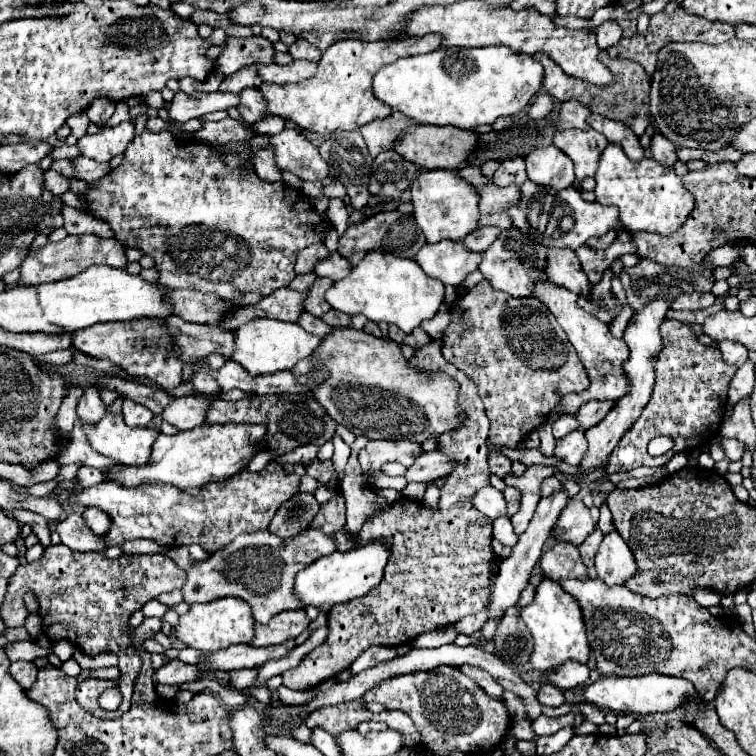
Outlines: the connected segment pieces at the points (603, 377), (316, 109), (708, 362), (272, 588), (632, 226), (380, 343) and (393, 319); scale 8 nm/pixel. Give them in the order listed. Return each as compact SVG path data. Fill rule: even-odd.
M540 281L540 283L536 283L536 297L540 301L544 301L544 305L556 315L560 327L568 335L570 343L574 345L574 349L576 349L576 353L578 353L580 361L584 363L584 367L588 371L588 377L590 377L590 389L582 391L579 394L568 394L560 399L558 405L554 407L554 411L550 413L548 421L554 423L562 415L574 415L590 399L616 399L618 401L620 397L624 397L630 391L628 389L630 383L628 383L624 367L622 367L624 361L628 359L628 345L626 345L626 341L624 339L616 339L610 333L610 329L608 329L606 323L598 321L594 315L586 313L584 309L578 309L578 305L576 305L578 295L572 293L572 291L568 291L568 289L564 289L564 287L558 287L558 285L550 283L550 281Z
M424 35L424 37L408 37L404 41L374 41L366 43L360 39L338 41L322 53L318 63L318 73L312 79L300 83L262 83L260 91L268 99L268 113L280 115L288 121L294 121L298 127L314 131L318 135L330 135L334 131L356 131L362 125L370 123L376 117L388 117L392 109L372 93L372 77L376 71L396 59L432 53L440 49L440 35Z
M664 321L660 325L660 335L664 341L662 357L658 355L658 375L656 385L652 391L650 403L644 407L640 419L632 425L632 429L624 435L624 439L616 445L616 451L612 451L608 459L608 473L616 471L630 471L640 465L646 467L662 467L668 457L680 451L690 451L712 437L718 435L724 409L726 409L726 393L728 385L732 381L732 375L736 373L734 365L724 363L722 353L716 347L708 347L698 343L698 335L692 331L690 323L682 321ZM640 433L656 433L656 435L640 435ZM658 435L670 435L676 445L668 455L662 457L650 457L646 451L646 445L650 439Z
M268 529L252 535L238 535L228 547L210 555L206 561L192 565L186 573L188 579L182 587L186 603L208 603L222 597L238 597L250 603L256 623L268 623L276 613L284 609L304 609L306 605L294 595L296 573L336 551L336 543L330 535L306 529L296 537L280 539Z
M608 145L600 157L600 167L596 173L596 201L602 205L616 205L620 209L620 221L624 223L624 229L628 231L648 231L648 233L660 233L660 235L672 235L682 227L682 223L688 219L688 215L694 209L694 195L682 185L680 177L674 173L672 167L660 165L654 159L642 159L638 163L630 161L620 145Z
M334 329L314 357L326 363L310 371L310 375L328 371L330 379L314 387L312 393L328 407L332 419L354 435L366 435L368 439L416 439L424 443L464 423L464 411L456 401L458 383L446 373L424 373L410 367L400 345L392 339L376 339L356 329Z
M372 251L350 271L346 279L340 279L330 287L326 301L336 311L348 315L362 313L374 323L386 321L408 333L438 313L444 301L444 283L420 271L420 265L414 259Z

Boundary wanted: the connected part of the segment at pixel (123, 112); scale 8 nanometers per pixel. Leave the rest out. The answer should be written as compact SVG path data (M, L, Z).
M125 102L116 104L116 109L112 117L108 120L107 125L110 127L116 126L122 121L132 121L135 119L129 115L129 106Z

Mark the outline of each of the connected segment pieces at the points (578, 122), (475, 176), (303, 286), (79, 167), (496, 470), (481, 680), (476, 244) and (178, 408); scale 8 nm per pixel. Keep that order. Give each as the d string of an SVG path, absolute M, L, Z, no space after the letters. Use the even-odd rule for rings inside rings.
M566 101L562 105L562 111L560 111L560 119L558 119L558 129L582 129L582 131L588 131L590 125L586 123L586 119L590 117L590 109L578 101Z
M468 166L457 171L463 179L466 179L466 181L474 186L488 183L488 179L482 174L480 167L478 166Z
M306 273L306 275L298 275L292 283L290 283L290 287L294 289L294 291L308 291L312 285L314 285L314 281L318 279L318 275L314 275L314 273Z
M78 157L74 159L76 161L76 173L80 179L88 181L88 183L94 183L98 179L102 179L104 175L108 175L112 171L110 163L96 163L88 157Z
M490 451L488 465L490 465L490 471L492 471L494 475L498 475L500 479L504 479L504 477L510 473L512 461L510 461L504 453L500 453L500 451Z
M462 665L460 667L460 671L464 673L464 675L468 675L468 677L472 677L490 697L502 697L502 691L504 691L504 687L500 687L494 679L492 679L492 675L488 675L484 669L480 669L480 667L472 667L472 665Z
M496 225L480 227L480 229L472 231L472 233L464 239L464 245L466 245L470 251L482 253L482 251L486 251L486 249L492 245L492 241L494 241L498 235L500 235L500 227L496 227Z
M178 397L174 403L168 405L168 409L162 413L164 421L176 425L180 431L200 427L206 419L208 411L208 399L202 397Z

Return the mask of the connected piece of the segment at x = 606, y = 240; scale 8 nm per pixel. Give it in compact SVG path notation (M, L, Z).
M610 231L608 235L600 237L600 239L588 239L588 247L594 247L594 249L608 249L612 245L612 241L616 239L616 231Z

